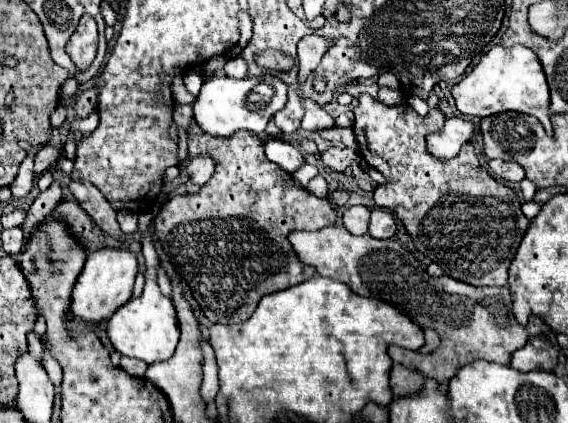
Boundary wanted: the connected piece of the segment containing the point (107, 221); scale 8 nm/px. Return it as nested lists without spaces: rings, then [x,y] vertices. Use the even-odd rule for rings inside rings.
[[[72,181],[70,183],[70,191],[76,197],[76,201],[80,203],[80,207],[96,221],[96,225],[106,231],[108,235],[120,239],[122,231],[116,223],[116,211],[110,207],[110,203],[106,203],[104,195],[88,181]]]

